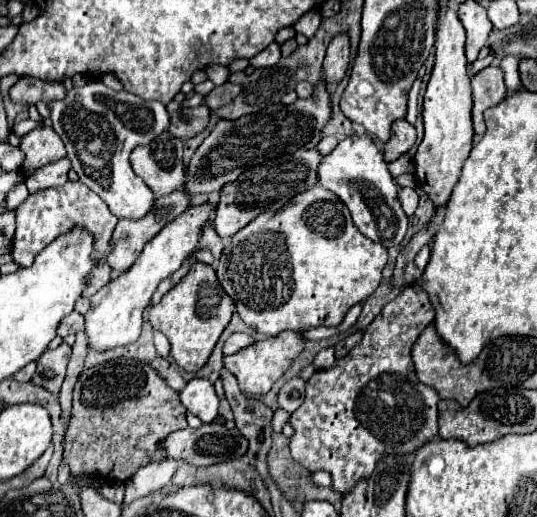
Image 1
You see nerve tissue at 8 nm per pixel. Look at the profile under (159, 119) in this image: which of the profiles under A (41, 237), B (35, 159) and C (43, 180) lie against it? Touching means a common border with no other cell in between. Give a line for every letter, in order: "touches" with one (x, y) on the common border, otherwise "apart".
A: touches (100, 198)
B: touches (60, 138)
C: touches (69, 160)

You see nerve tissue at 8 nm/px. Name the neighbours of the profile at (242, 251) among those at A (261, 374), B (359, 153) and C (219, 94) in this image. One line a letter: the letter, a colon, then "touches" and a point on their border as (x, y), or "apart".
A: touches (281, 332)
B: touches (351, 216)
C: apart

